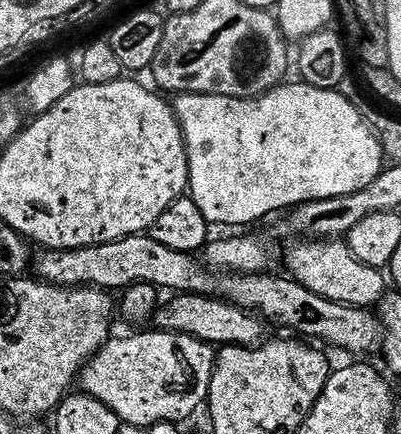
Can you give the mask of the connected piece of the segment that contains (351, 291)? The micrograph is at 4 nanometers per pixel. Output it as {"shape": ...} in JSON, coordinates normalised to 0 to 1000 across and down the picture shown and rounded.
{"shape":[[[781,551],[768,560],[773,565],[743,562],[738,594],[716,604],[718,618],[731,618],[728,636],[743,657],[761,659],[788,684],[813,684],[818,694],[848,694],[905,714],[918,714],[948,696],[955,682],[948,638],[953,631],[893,601],[858,553]]]}

